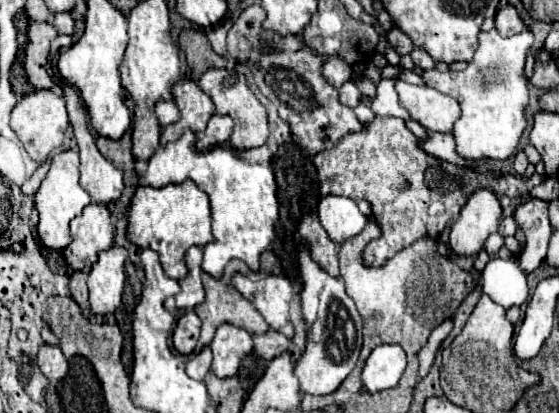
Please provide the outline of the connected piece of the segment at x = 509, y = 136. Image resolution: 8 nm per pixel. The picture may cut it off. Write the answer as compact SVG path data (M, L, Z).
M492 28L490 32L478 34L478 48L466 70L440 72L432 68L422 72L426 86L452 96L462 108L458 122L454 122L452 136L456 142L456 152L464 160L506 160L514 154L518 140L526 128L524 108L528 104L528 78L524 76L524 60L532 42L532 32L502 38L502 34Z

